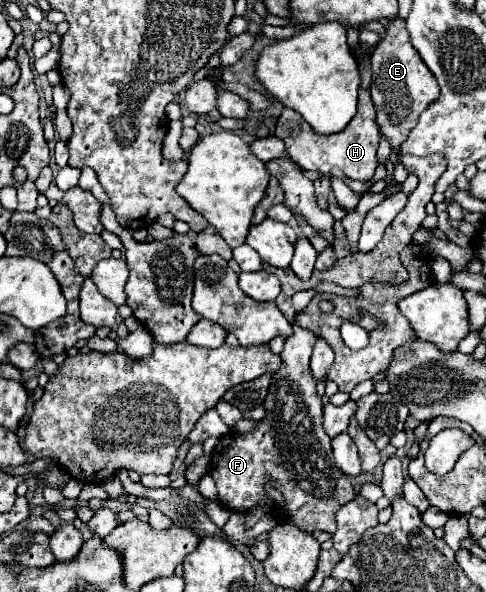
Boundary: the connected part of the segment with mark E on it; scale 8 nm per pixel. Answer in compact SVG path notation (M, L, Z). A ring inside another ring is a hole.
M392 18L386 26L386 34L376 44L372 52L372 102L376 106L376 122L380 132L390 138L394 150L400 150L400 144L406 140L408 132L418 124L418 116L428 108L428 104L438 96L438 84L416 48L410 42L408 30L402 18Z

